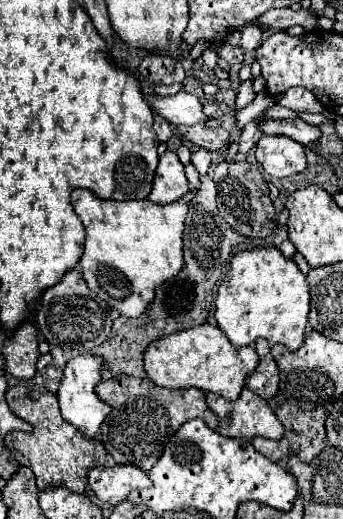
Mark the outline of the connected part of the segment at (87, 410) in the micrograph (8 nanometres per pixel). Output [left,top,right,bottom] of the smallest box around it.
[58,355,112,441]

